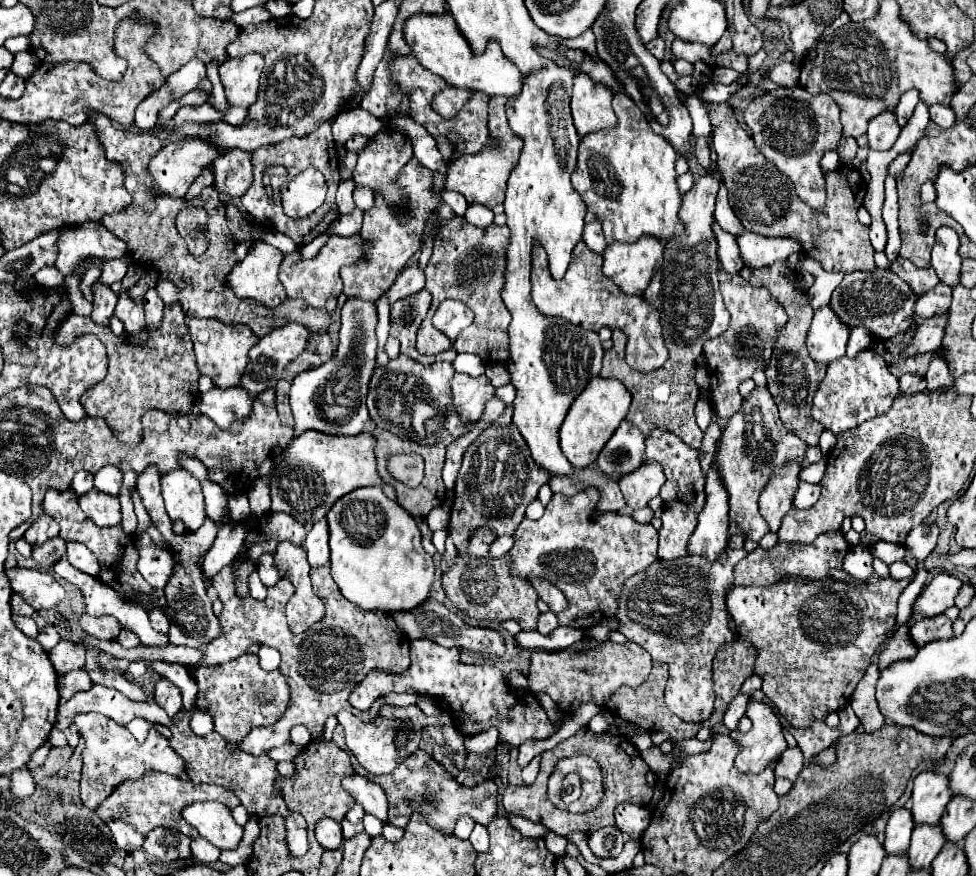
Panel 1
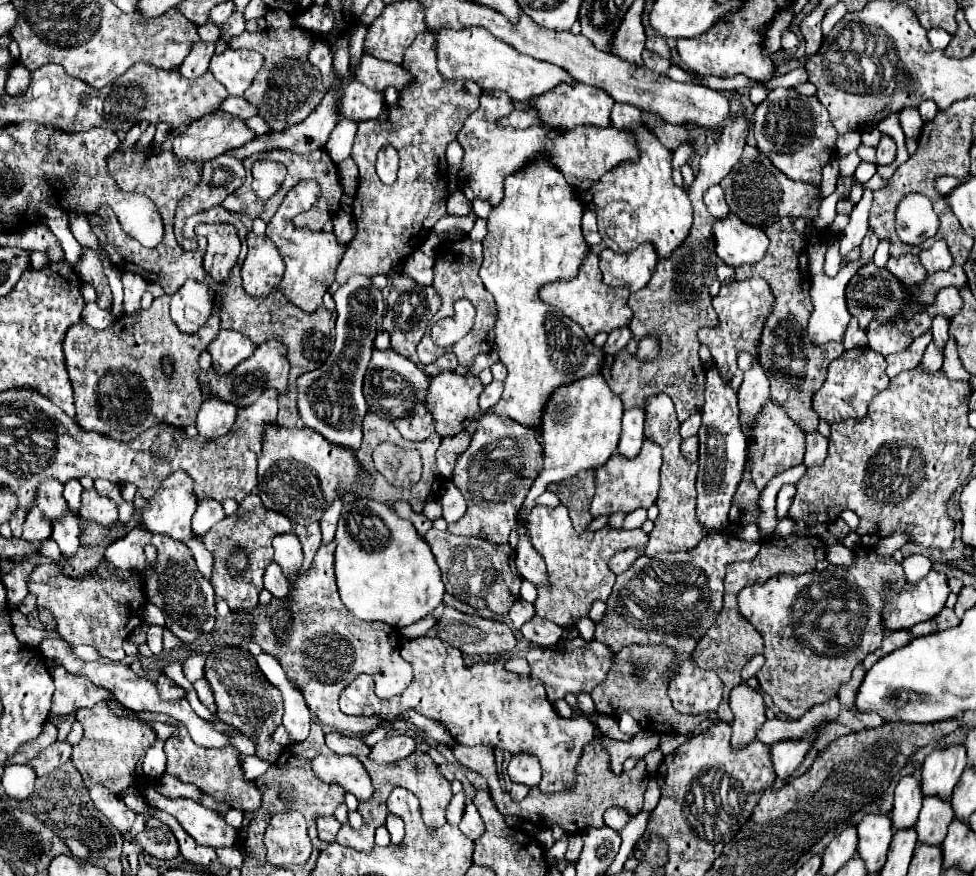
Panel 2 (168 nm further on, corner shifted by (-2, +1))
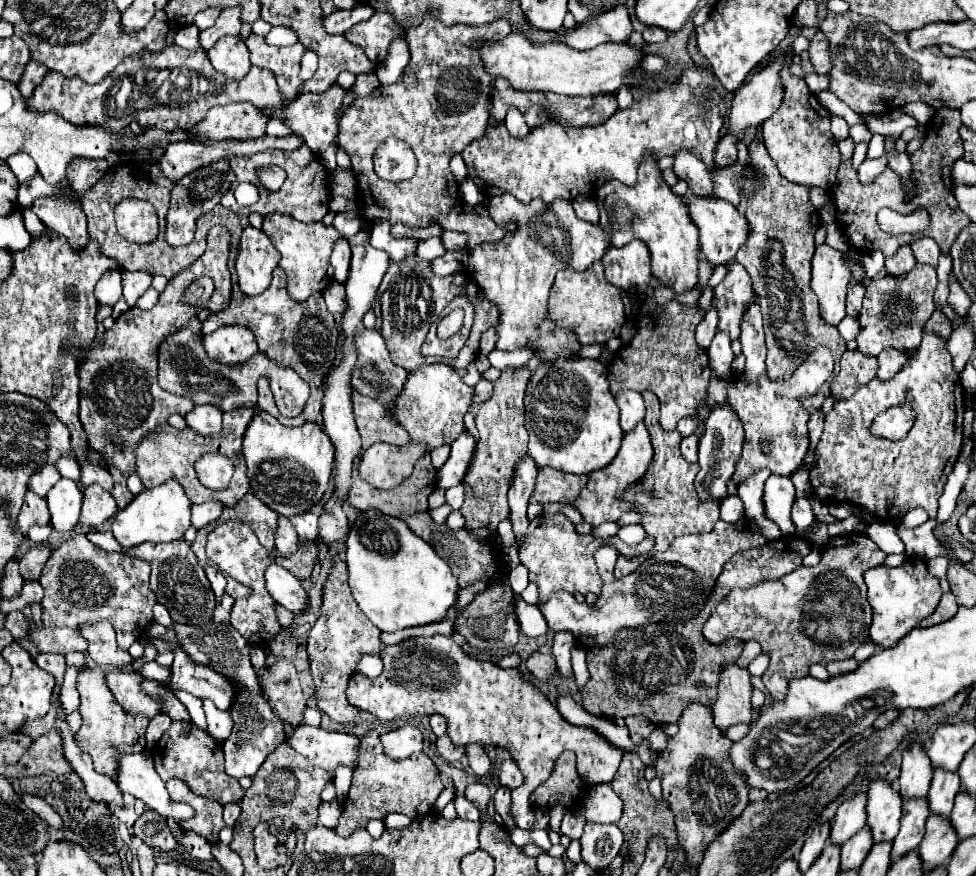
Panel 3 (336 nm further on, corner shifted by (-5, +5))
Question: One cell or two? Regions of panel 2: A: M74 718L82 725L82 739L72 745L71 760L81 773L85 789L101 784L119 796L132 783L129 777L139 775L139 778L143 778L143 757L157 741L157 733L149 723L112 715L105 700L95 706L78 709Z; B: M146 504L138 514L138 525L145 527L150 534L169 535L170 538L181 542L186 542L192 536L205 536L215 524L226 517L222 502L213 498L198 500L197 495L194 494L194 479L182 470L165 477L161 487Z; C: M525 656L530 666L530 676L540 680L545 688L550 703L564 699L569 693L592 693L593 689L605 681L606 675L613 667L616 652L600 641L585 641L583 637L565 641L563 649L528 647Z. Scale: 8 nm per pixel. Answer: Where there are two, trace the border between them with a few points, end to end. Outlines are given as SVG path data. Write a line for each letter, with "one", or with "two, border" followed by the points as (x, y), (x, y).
A: one
B: two, border (198, 500), (191, 517), (191, 527), (194, 535)
C: one

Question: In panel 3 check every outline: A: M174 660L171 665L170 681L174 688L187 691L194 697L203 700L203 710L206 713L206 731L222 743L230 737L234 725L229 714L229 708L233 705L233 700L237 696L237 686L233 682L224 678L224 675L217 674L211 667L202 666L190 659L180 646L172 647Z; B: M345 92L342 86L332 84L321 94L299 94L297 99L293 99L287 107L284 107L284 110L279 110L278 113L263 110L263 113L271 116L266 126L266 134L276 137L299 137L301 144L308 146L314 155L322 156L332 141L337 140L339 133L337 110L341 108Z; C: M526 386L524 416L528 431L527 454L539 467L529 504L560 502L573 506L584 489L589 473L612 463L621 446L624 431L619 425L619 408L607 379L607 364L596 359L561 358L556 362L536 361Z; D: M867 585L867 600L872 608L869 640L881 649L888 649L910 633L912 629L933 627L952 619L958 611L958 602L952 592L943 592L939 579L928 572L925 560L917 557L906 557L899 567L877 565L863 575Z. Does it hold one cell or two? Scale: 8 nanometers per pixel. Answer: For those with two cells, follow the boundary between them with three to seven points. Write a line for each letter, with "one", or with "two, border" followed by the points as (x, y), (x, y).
A: two, border (203, 700), (208, 699), (218, 708), (228, 711)
B: two, border (271, 118), (277, 117), (282, 120), (305, 143)
C: two, border (539, 467), (549, 466), (574, 474), (588, 475)
D: two, border (943, 592), (935, 609), (919, 625)

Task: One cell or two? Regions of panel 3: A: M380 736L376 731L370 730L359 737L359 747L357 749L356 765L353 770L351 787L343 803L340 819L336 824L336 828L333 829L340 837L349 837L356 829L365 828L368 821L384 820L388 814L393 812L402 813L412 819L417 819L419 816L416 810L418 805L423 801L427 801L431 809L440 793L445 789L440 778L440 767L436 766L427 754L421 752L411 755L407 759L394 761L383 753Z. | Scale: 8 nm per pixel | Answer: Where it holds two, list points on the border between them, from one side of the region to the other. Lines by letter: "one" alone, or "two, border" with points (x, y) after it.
A: one

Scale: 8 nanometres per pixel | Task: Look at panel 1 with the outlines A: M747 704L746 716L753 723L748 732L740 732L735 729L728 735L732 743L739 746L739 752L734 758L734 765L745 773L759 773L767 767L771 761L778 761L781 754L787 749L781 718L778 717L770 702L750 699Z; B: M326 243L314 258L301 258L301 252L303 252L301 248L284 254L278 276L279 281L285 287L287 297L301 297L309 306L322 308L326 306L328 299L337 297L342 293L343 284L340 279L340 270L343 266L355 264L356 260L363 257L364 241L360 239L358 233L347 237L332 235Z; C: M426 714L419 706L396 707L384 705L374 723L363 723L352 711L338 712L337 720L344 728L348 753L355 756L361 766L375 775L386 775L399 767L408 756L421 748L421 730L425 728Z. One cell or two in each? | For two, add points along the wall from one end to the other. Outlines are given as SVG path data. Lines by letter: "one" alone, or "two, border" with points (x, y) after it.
A: one
B: one
C: one

